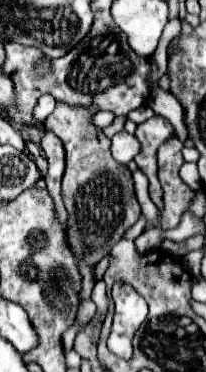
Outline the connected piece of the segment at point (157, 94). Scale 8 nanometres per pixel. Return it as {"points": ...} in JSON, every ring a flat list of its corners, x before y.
{"points":[[156,87,148,99,148,105,154,109,156,115,162,115,172,123,176,137,180,141,186,141,188,131,184,125,184,109,182,109,180,101,170,91,162,91,160,87]]}

